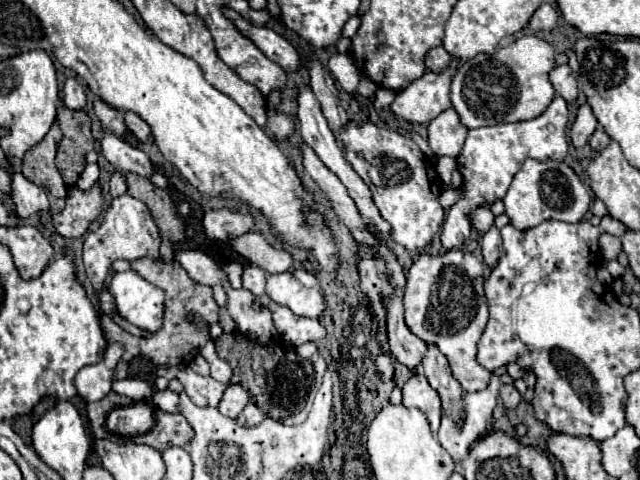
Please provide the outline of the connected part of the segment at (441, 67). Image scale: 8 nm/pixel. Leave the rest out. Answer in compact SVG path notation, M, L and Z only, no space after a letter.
M435 47L427 53L425 63L433 73L443 73L451 63L451 55L447 55L447 51L443 47Z

